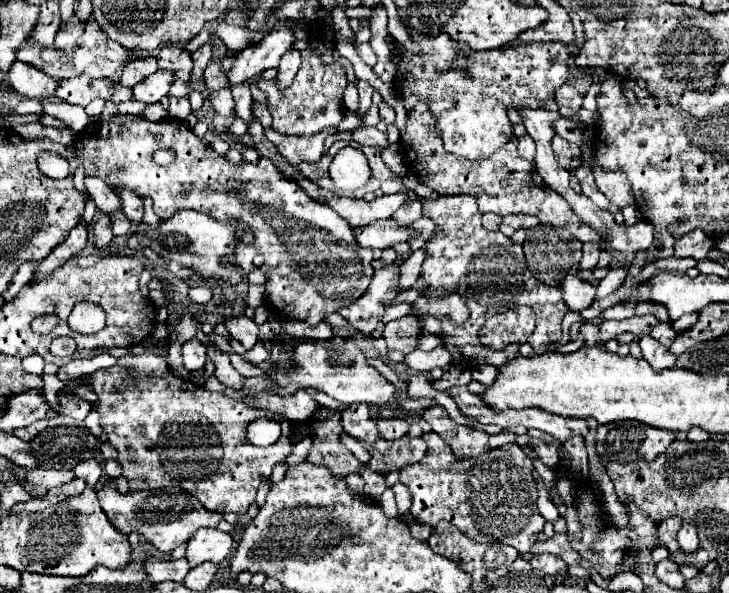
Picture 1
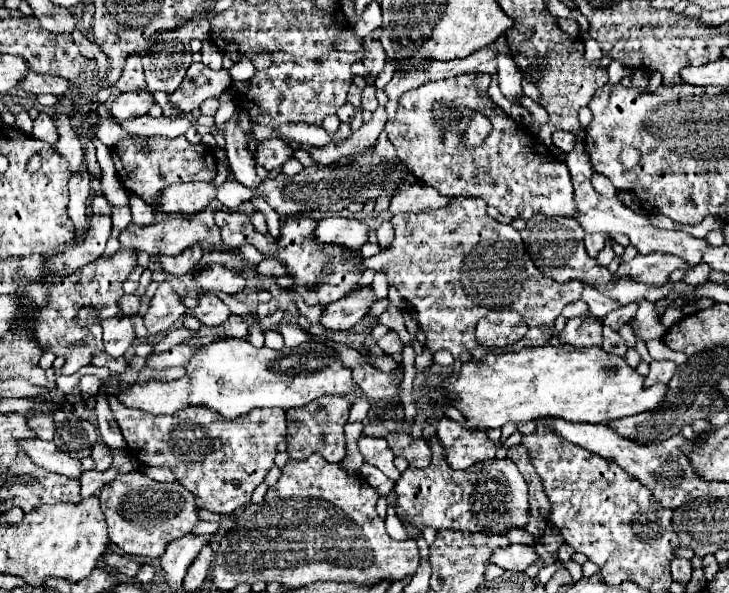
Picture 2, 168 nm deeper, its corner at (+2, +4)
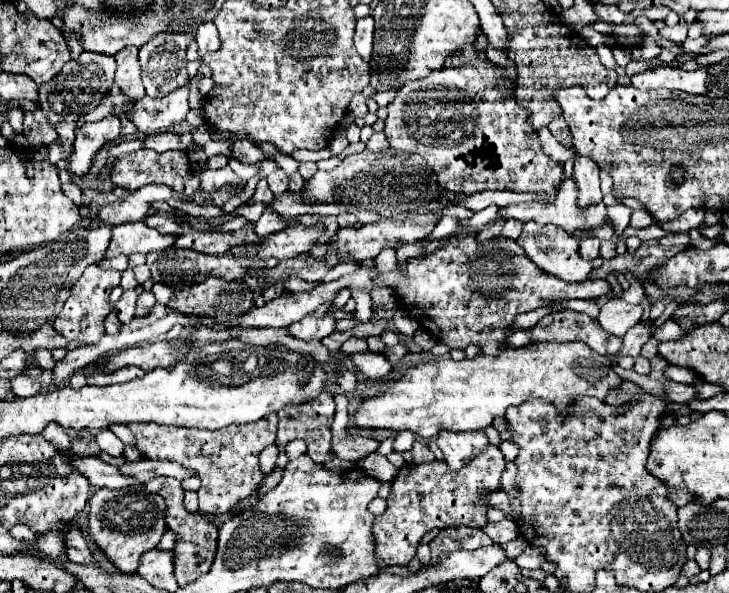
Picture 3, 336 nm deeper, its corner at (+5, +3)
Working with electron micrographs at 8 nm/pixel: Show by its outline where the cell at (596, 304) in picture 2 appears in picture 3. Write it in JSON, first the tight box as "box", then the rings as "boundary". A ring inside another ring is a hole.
{"box":[600,299,642,337],"boundary":[[[612,299],[602,305],[600,309],[600,327],[616,337],[624,337],[624,333],[640,323],[642,319],[642,307],[640,305],[630,305],[622,299]]]}

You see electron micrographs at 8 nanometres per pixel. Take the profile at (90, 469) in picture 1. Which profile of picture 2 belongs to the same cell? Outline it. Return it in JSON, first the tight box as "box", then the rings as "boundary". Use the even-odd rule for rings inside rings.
{"box":[91,444,111,472],"boundary":[[[95,444],[91,450],[91,458],[95,462],[95,470],[99,470],[99,472],[103,472],[111,466],[111,452],[105,444]]]}

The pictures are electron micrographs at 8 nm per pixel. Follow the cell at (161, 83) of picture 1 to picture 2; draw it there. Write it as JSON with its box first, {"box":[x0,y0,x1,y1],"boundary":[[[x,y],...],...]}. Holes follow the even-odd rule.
{"box":[111,90,155,118],"boundary":[[[129,90],[129,92],[121,92],[113,104],[111,104],[111,114],[115,118],[137,118],[141,114],[147,114],[147,110],[155,104],[153,92],[145,90]]]}

